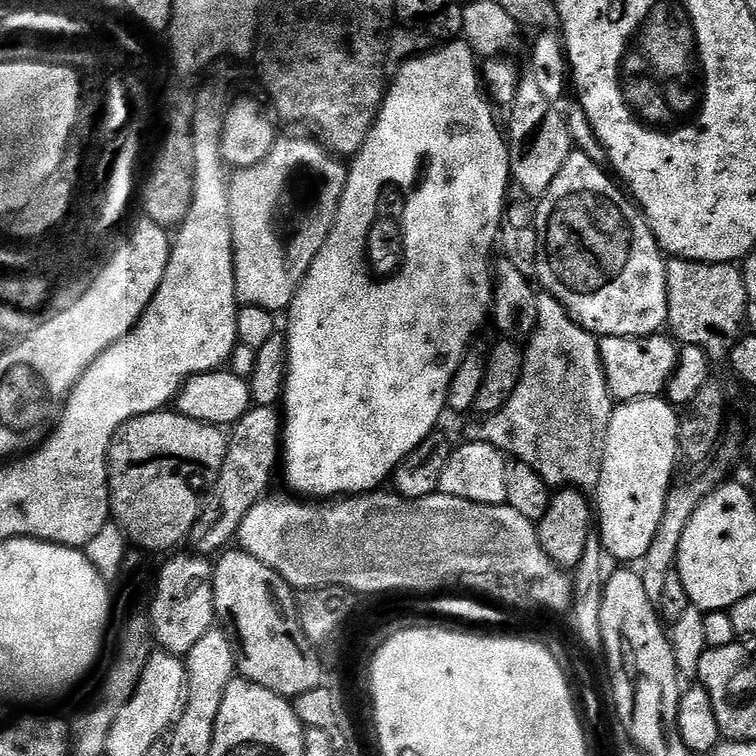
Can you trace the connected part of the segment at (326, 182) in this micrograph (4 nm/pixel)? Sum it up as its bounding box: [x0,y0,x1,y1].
[228,135,349,314]

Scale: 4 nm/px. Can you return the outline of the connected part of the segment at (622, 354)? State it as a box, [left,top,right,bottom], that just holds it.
[600,334,681,401]

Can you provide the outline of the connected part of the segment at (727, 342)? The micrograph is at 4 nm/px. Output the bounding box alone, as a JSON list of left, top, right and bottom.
[668,257,748,363]

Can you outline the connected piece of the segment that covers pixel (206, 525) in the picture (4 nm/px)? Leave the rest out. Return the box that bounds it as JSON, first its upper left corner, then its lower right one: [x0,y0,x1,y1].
[187,406,284,557]

